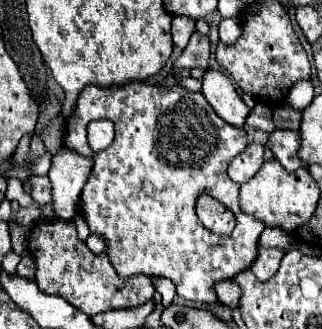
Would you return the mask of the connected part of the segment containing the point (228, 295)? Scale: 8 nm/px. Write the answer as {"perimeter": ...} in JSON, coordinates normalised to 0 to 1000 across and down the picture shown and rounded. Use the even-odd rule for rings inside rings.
{"perimeter":[[[689,851],[677,863],[665,863],[665,881],[671,881],[671,900],[689,924],[727,936],[739,930],[739,906],[745,906],[745,875],[733,863],[720,863],[714,851]]]}

